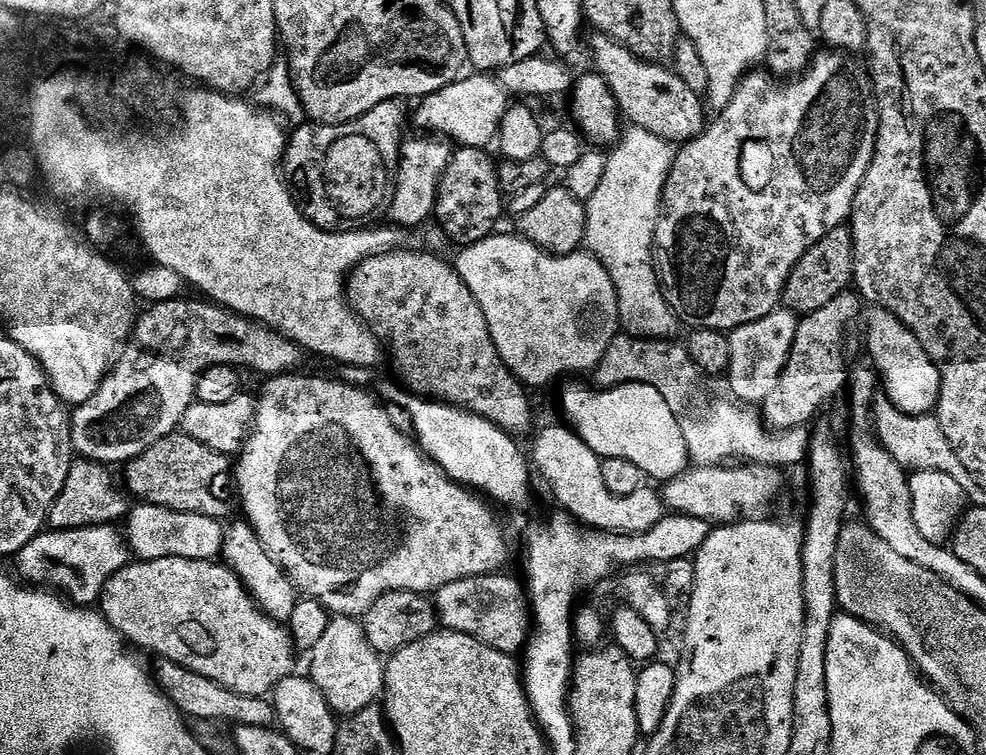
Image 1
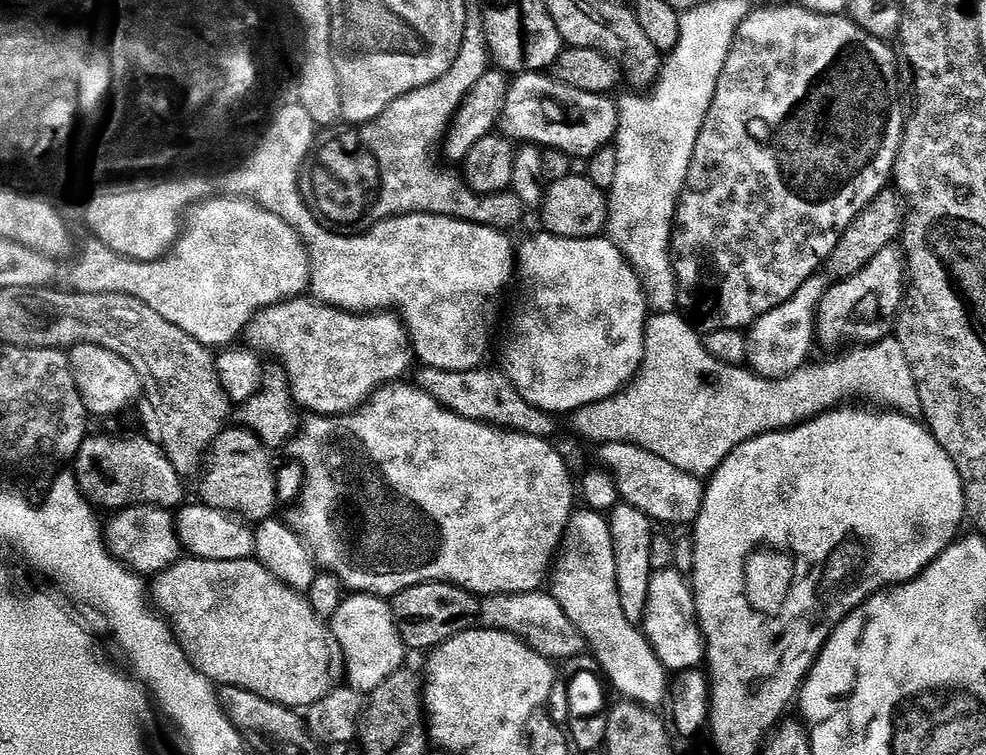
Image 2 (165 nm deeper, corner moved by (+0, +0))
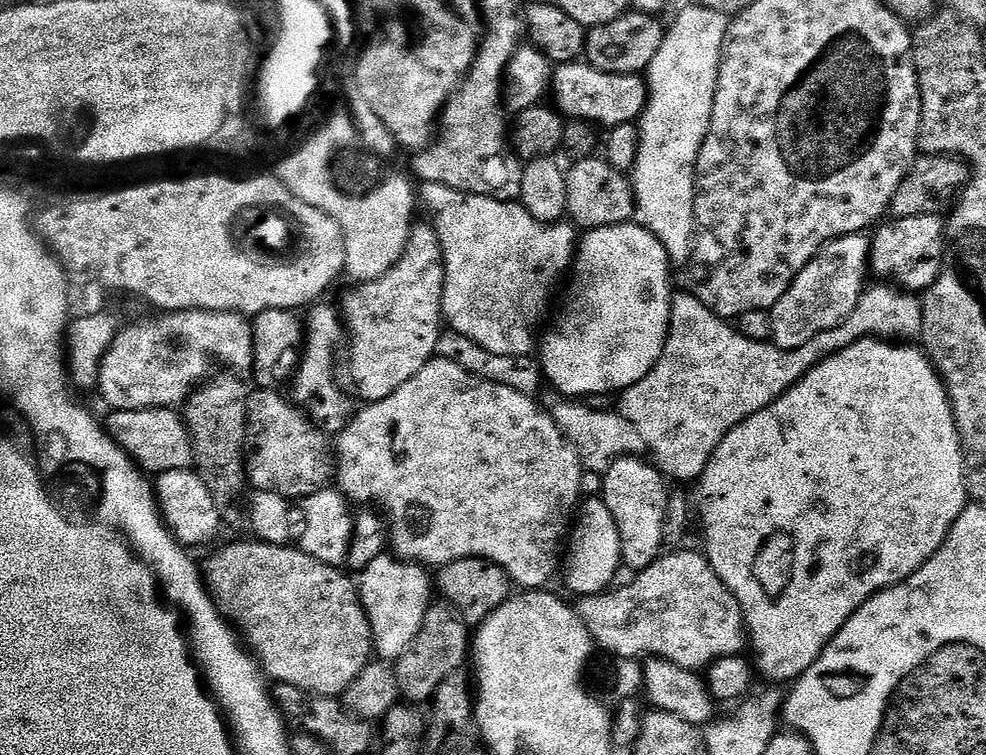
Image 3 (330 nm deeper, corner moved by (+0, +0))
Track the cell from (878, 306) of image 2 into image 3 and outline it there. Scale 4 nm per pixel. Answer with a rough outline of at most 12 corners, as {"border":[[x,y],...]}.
{"border":[[892,218],[870,240],[871,271],[912,294],[946,260],[945,221]]}

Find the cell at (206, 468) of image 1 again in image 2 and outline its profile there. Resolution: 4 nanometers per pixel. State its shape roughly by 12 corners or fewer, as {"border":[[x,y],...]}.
{"border":[[242,426],[210,447],[199,501],[252,524],[275,515],[269,449]]}

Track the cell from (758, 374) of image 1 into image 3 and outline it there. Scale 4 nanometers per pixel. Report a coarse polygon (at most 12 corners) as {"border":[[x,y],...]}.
{"border":[[867,243],[828,245],[770,312],[771,339],[807,349],[865,291]]}

